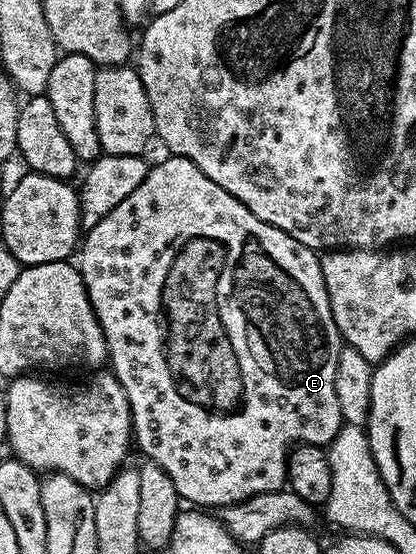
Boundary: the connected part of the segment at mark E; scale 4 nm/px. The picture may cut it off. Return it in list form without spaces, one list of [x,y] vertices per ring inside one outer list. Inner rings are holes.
[[[167,155],[164,158],[164,161],[159,161],[156,165],[154,162],[148,168],[145,175],[145,183],[141,183],[141,187],[137,187],[137,191],[133,191],[133,195],[128,195],[122,203],[117,203],[117,207],[113,207],[113,211],[109,211],[109,215],[105,215],[105,219],[101,219],[101,223],[97,223],[97,227],[86,230],[85,236],[81,241],[81,248],[77,253],[77,258],[79,257],[77,268],[80,275],[83,276],[83,282],[89,295],[89,303],[93,307],[93,311],[101,323],[101,331],[105,335],[107,361],[109,362],[110,372],[115,374],[116,379],[121,383],[121,387],[125,387],[125,395],[129,399],[131,432],[137,449],[144,453],[142,456],[146,460],[157,463],[159,467],[164,468],[165,473],[169,475],[169,479],[173,479],[173,487],[177,487],[180,498],[184,502],[191,501],[187,503],[195,507],[211,507],[207,505],[226,507],[241,503],[253,495],[265,495],[269,491],[277,491],[284,488],[287,485],[287,457],[291,454],[292,449],[297,445],[330,446],[331,441],[337,435],[337,431],[345,424],[341,415],[341,403],[337,403],[337,355],[341,348],[341,338],[337,323],[333,319],[333,311],[329,303],[325,279],[319,266],[321,260],[320,254],[314,249],[297,243],[297,239],[285,235],[285,231],[281,231],[277,227],[257,219],[257,215],[253,215],[253,211],[249,211],[249,207],[245,207],[245,203],[241,203],[233,195],[229,195],[229,191],[217,187],[217,183],[213,183],[213,179],[209,179],[209,175],[201,172],[189,159],[174,155]]]

